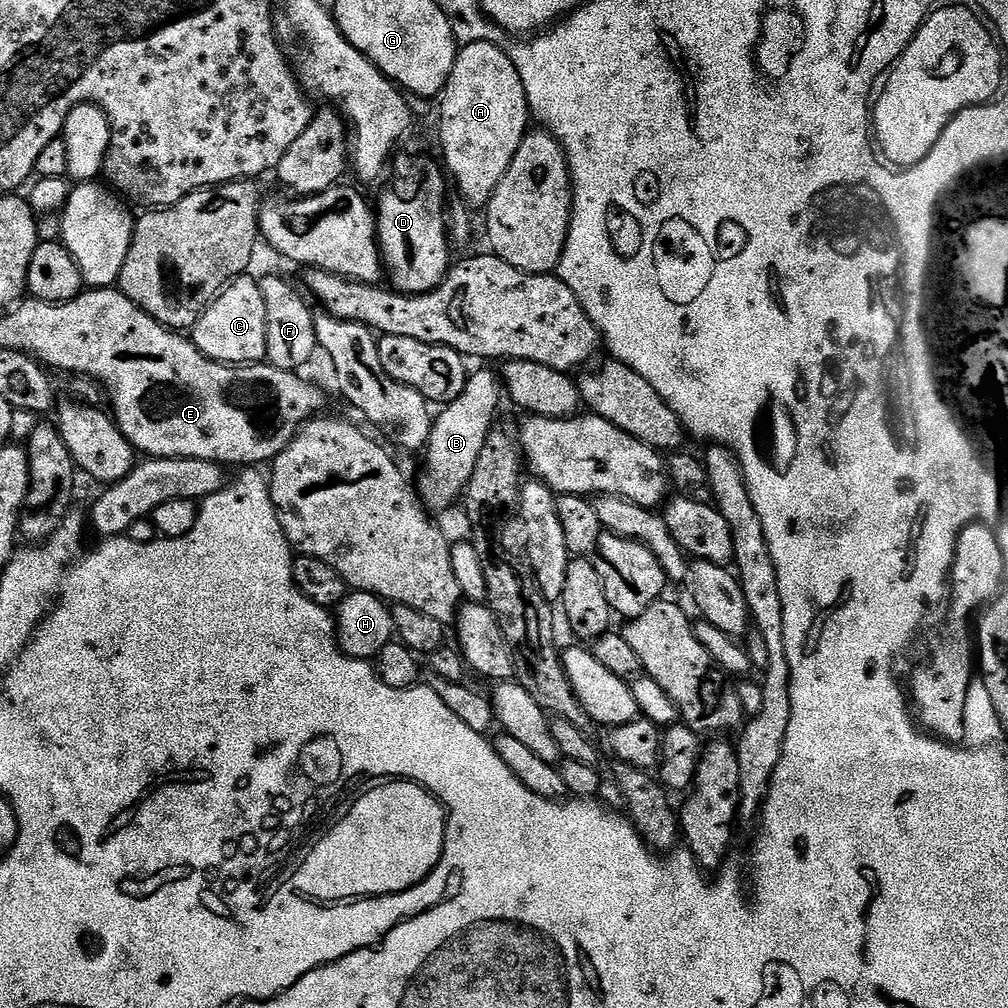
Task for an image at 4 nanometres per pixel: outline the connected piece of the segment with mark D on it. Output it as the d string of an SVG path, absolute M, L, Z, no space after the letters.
M397 155L390 164L390 176L392 172L392 181L388 184L388 189L380 196L380 209L375 209L374 215L376 217L376 238L380 241L380 254L384 258L384 267L386 269L387 279L390 281L391 287L395 291L403 292L410 296L420 296L424 292L432 292L439 284L442 283L444 277L448 275L448 269L453 263L452 248L448 245L448 232L450 236L450 220L444 217L444 207L448 204L448 188L450 192L450 184L446 179L446 172L439 163L436 164L428 156L400 156Z

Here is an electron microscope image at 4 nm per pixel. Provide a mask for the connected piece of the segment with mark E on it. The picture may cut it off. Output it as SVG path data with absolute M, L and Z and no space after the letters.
M119 287L94 288L85 290L79 296L75 296L70 302L65 304L47 304L41 300L24 298L19 301L7 313L4 324L8 328L44 328L44 356L42 360L49 369L61 368L64 372L72 372L76 376L87 376L89 380L96 381L101 389L112 399L111 415L114 417L122 434L137 453L145 457L161 456L162 458L202 458L203 460L213 460L215 464L231 466L231 464L244 464L240 466L260 466L267 465L275 460L278 453L294 439L296 432L304 425L305 420L313 419L321 411L324 404L324 396L308 380L303 380L296 372L287 372L281 368L275 368L272 364L261 362L259 364L219 364L216 360L209 360L202 355L196 345L192 343L187 335L179 331L166 328L159 324L154 318L150 318L126 294L121 292Z

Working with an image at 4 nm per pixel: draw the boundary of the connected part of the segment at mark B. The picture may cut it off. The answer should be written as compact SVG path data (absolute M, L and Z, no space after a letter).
M473 371L466 382L466 390L462 390L462 394L458 394L458 398L454 398L454 402L443 405L439 409L440 416L438 412L433 419L428 446L422 452L424 469L420 472L421 480L420 488L418 484L418 492L422 497L425 509L431 510L433 513L444 512L455 500L457 503L463 497L464 490L470 482L470 474L474 474L474 466L482 455L482 446L486 446L486 438L494 431L495 424L492 423L495 422L496 411L500 408L500 396L502 400L502 380L497 373L495 376L492 372Z

